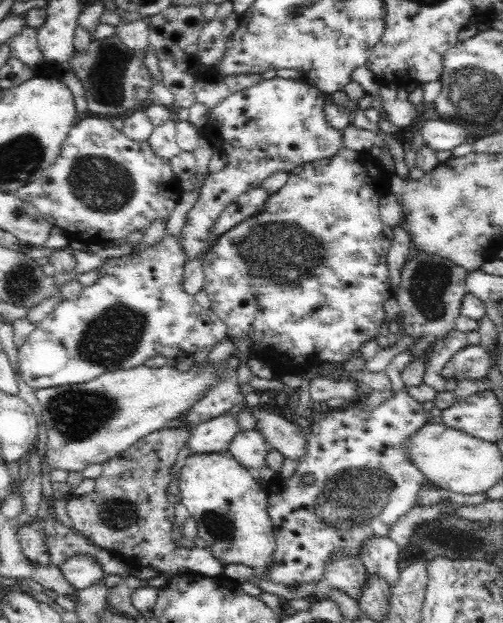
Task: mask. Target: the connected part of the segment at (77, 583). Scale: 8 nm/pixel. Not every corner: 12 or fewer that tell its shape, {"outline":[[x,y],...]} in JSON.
{"outline":[[72,556],[58,567],[77,591],[107,575],[97,558]]}

